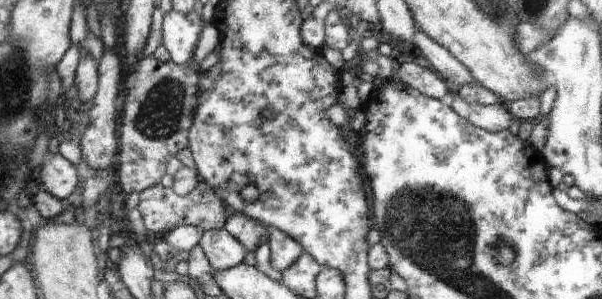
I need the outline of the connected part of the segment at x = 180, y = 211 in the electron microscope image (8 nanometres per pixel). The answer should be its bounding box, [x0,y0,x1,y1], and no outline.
[137,179,228,240]

